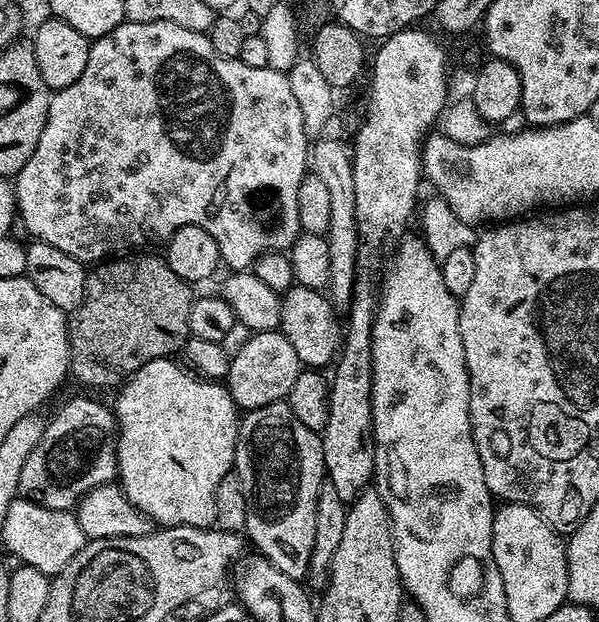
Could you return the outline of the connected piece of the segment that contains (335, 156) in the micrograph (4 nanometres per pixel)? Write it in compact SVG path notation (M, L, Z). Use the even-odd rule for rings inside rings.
M321 136L311 146L312 173L323 180L323 184L331 195L331 224L328 239L331 248L331 276L327 287L327 297L334 307L345 308L353 300L353 285L357 283L359 267L357 267L357 250L359 251L359 235L357 233L357 217L355 216L355 176L353 175L353 155L350 147L345 146L337 138Z

